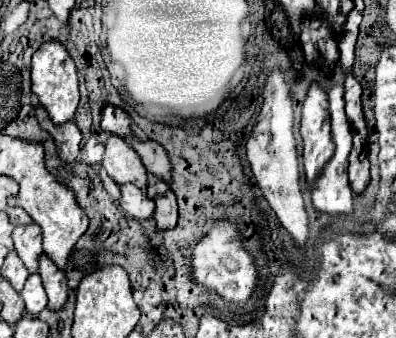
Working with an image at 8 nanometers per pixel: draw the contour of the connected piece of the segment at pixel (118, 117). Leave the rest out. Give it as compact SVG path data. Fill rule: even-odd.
M106 104L102 108L100 126L102 126L102 130L112 132L112 134L118 134L118 136L132 136L130 116L122 108L116 108L112 104Z

